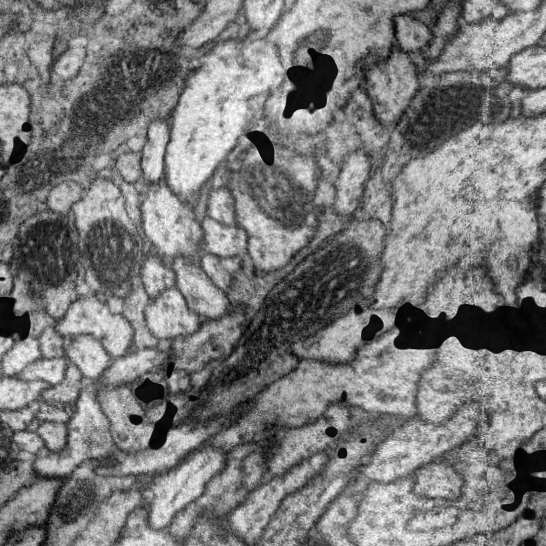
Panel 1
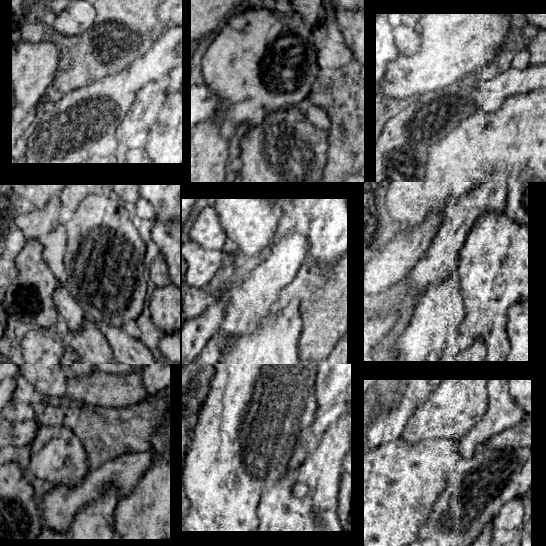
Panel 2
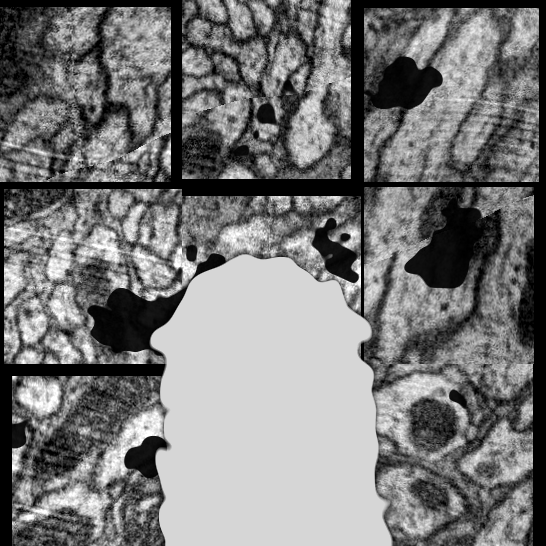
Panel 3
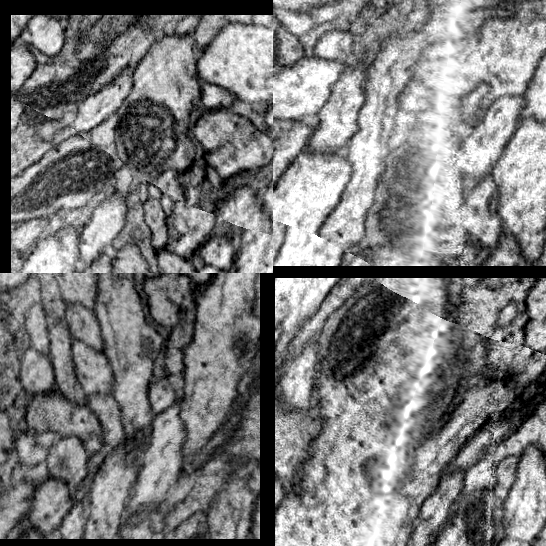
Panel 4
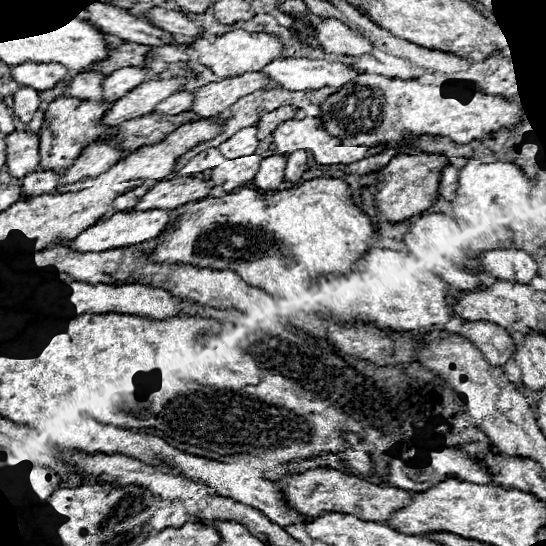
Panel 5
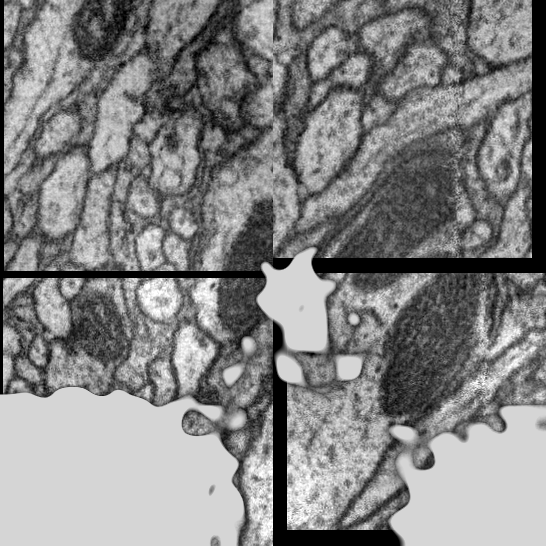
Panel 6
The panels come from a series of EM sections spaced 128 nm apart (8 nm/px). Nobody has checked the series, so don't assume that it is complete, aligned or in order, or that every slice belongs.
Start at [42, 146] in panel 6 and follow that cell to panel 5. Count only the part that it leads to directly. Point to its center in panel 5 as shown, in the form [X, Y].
[331, 35]

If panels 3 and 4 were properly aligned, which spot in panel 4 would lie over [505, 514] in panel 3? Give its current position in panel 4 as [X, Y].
[322, 138]

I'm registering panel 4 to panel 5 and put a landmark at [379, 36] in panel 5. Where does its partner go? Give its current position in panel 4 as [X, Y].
[87, 89]

